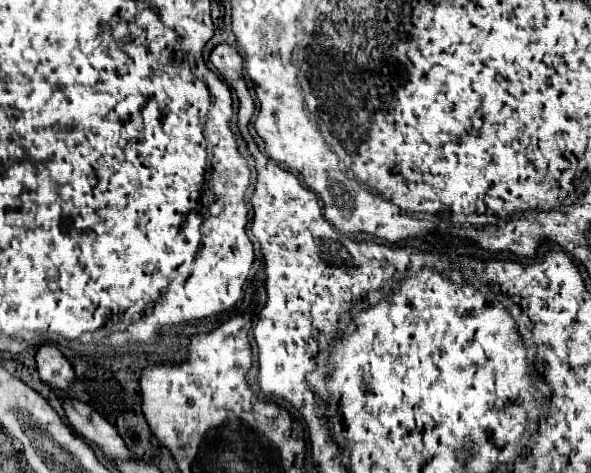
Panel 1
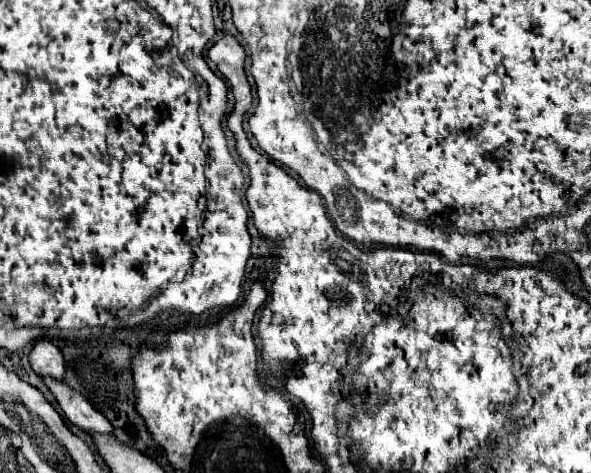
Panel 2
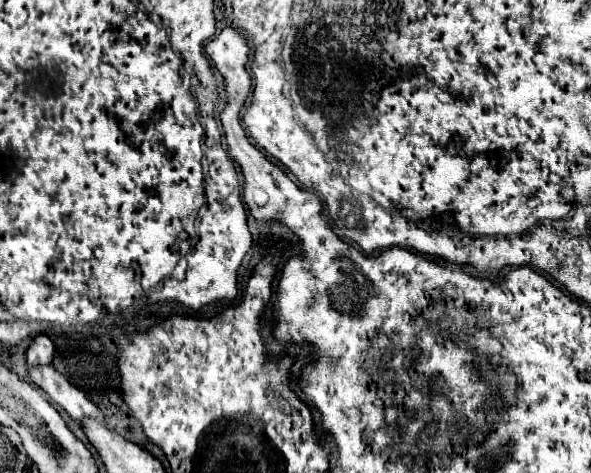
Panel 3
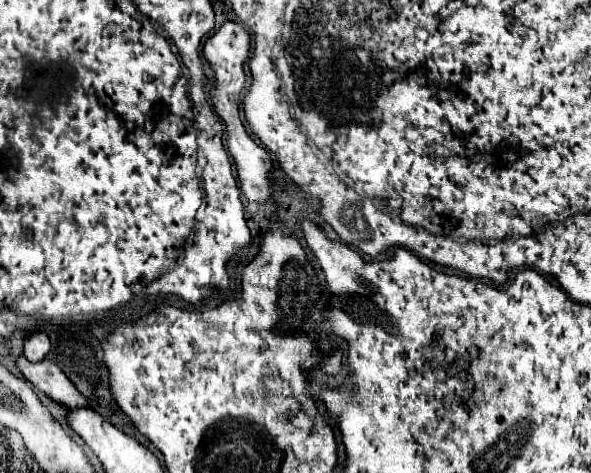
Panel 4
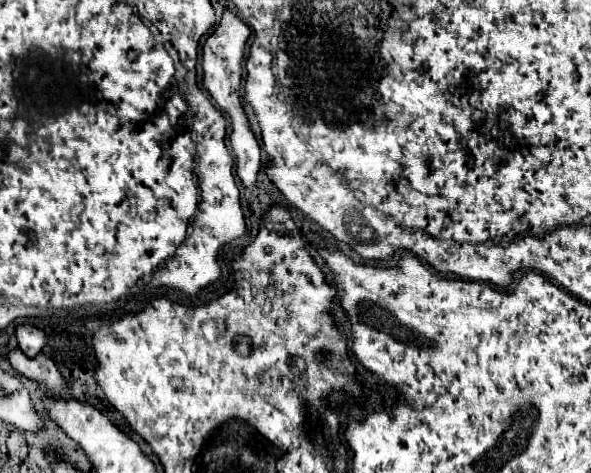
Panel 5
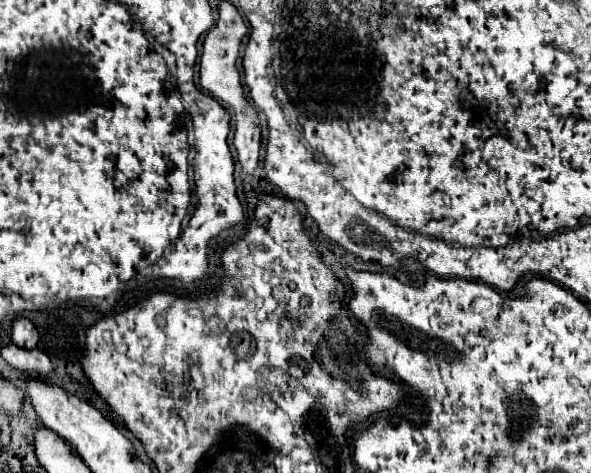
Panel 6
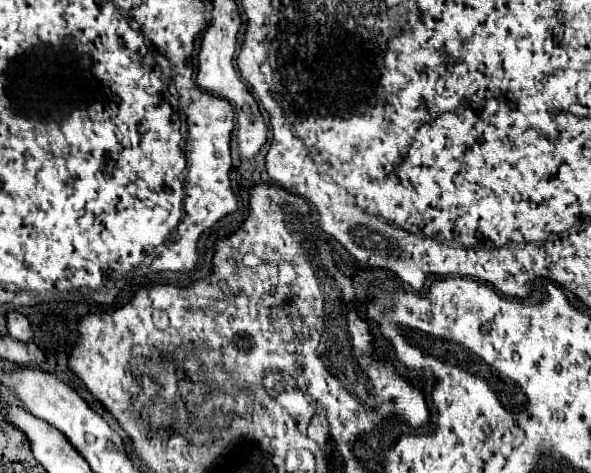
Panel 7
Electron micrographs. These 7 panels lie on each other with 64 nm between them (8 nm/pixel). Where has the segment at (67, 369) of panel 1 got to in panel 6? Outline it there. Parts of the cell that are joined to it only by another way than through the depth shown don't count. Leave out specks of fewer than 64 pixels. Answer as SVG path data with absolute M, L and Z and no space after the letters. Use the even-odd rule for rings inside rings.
M24 316L14 318L12 322L12 342L20 344L20 348L36 348L38 344L38 332L32 326L32 322Z

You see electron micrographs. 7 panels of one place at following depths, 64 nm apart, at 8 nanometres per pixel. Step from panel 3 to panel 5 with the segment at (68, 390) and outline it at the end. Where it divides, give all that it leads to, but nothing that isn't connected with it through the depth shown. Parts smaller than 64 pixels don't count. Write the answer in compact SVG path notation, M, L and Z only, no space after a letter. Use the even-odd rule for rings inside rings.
M12 350L12 352L8 352L8 362L18 374L24 374L30 380L44 382L52 394L60 394L62 392L64 380L60 376L56 364L48 356L40 354L40 356L28 358L28 356L24 356L24 352Z

